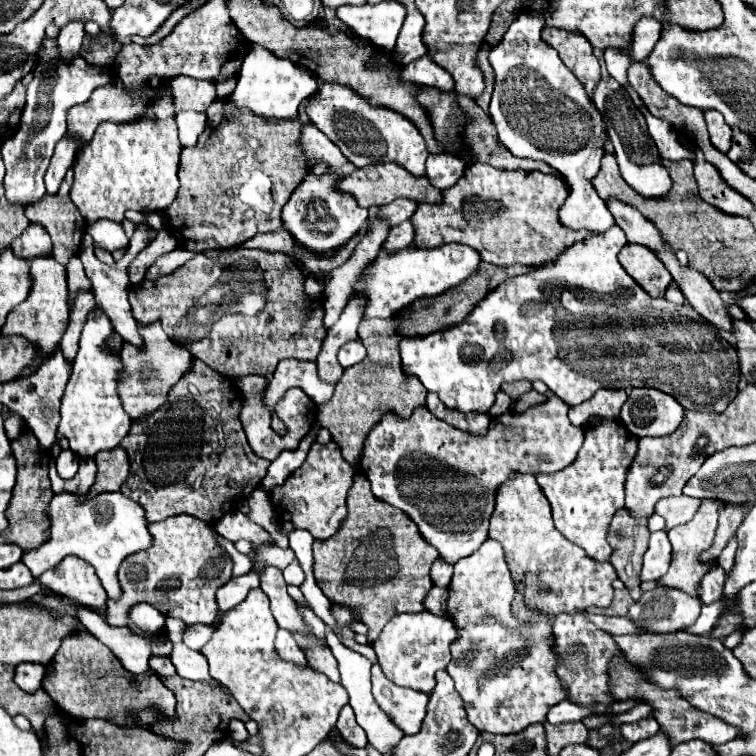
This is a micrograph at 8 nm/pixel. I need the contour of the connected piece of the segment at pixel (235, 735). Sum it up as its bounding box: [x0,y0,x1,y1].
[229,720,249,742]

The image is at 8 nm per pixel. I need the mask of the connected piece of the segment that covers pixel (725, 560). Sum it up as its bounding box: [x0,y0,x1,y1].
[717,538,737,572]

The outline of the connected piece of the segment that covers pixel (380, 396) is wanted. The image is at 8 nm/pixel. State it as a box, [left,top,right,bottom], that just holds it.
[317,318,427,472]

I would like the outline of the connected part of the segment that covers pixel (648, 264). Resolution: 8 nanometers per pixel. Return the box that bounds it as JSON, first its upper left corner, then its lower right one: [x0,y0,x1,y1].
[617,244,671,298]

